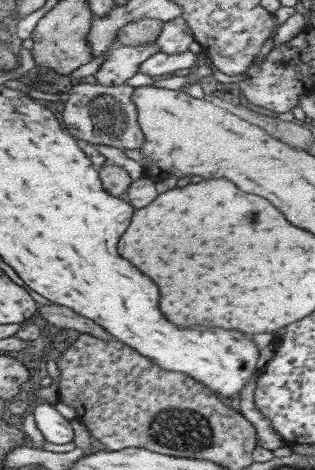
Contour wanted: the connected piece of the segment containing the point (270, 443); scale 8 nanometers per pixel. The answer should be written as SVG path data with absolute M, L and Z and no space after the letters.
M253 376L241 390L239 394L240 413L255 426L257 430L258 446L265 450L274 451L277 448L287 445L287 442L273 429L272 422L264 416L254 404L254 391L258 378Z

